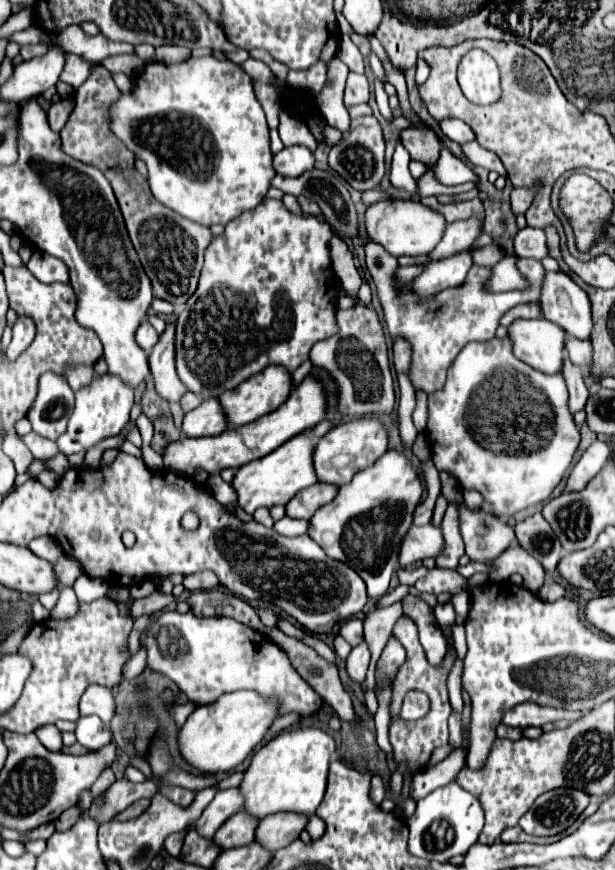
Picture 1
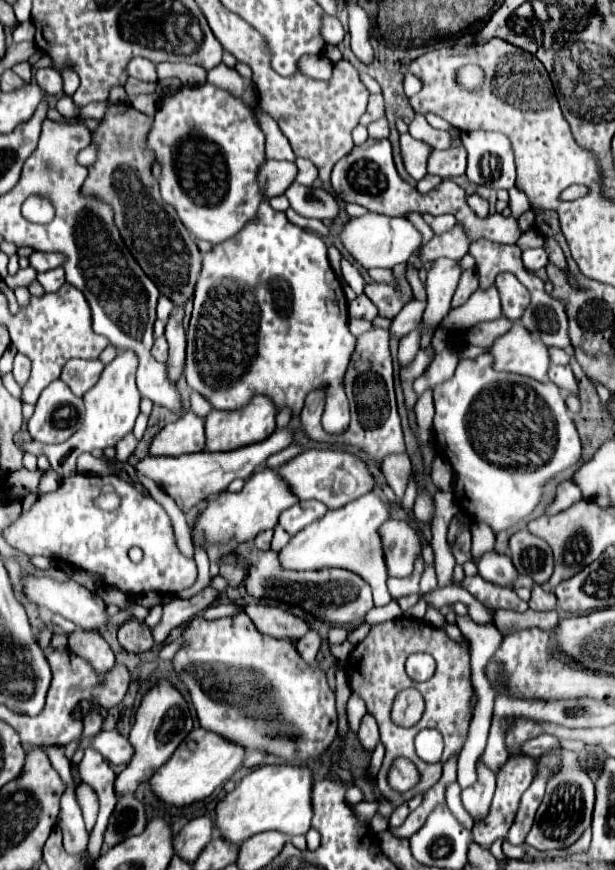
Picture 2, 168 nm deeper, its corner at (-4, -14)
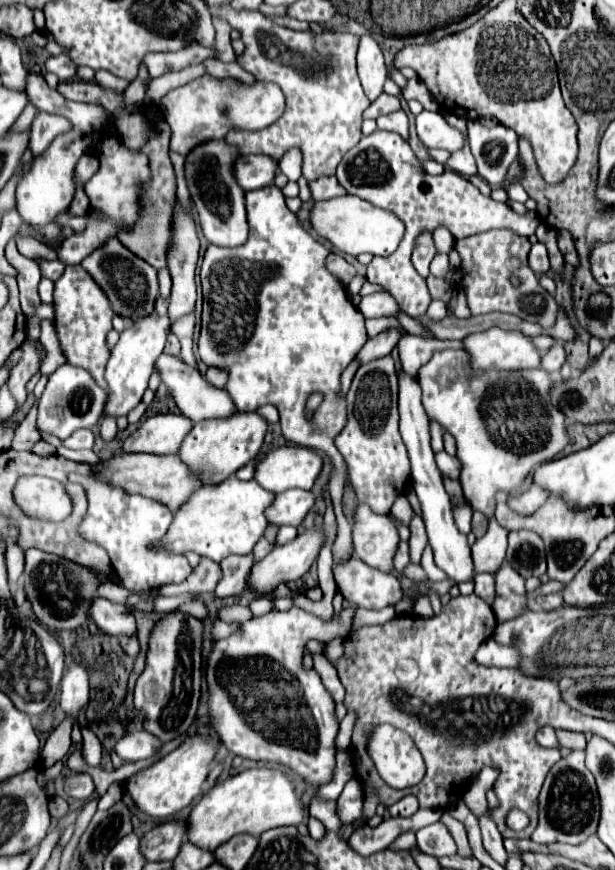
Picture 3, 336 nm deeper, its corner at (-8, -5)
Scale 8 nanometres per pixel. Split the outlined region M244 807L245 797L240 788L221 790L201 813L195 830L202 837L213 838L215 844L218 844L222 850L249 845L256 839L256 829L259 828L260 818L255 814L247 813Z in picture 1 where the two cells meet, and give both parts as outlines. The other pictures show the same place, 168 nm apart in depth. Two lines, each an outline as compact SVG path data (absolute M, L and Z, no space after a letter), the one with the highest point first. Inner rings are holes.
M240 788L219 791L196 822L195 830L202 837L213 838L214 834L229 818L244 810L245 797Z
M242 810L223 823L214 834L214 842L222 850L249 845L256 839L256 829L259 828L259 823L260 818L255 814Z

